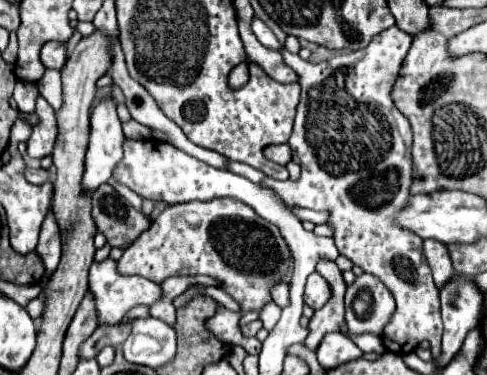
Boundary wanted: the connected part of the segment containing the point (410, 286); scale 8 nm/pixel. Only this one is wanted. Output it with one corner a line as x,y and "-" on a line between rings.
259,18
251,20
251,30
263,46
281,50
287,66
295,70
301,84
301,102
297,106
295,126
289,138
289,146
295,158
299,156
301,176
295,182
278,181
267,176
261,185
272,189
287,210
299,206
299,208
313,208
319,212
321,210
331,212
329,224
335,228
335,244
339,254
347,256
355,266
363,268
363,272
381,278
381,282
391,290
397,302
397,310
381,334
387,352
405,356
413,352
421,340
429,340
433,358
439,358
441,354
439,290
435,288
431,278
431,268
423,258
423,240
415,238
415,234
407,234
405,230
395,230
393,224
395,214
403,208
403,202
407,202
409,198
411,158
407,158
407,152
411,148
411,126
407,118
403,118
403,114
395,110
391,102
391,86
399,74
399,66
407,56
413,38
407,32
399,30
397,26
391,26
381,34
377,34
367,48
349,54
339,54
325,62
313,64
297,54
287,52
285,48
279,48
279,40
269,30
269,26

